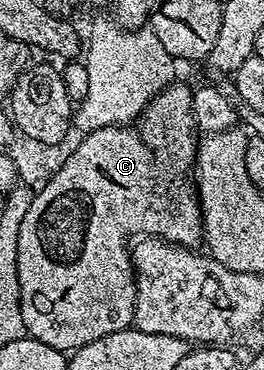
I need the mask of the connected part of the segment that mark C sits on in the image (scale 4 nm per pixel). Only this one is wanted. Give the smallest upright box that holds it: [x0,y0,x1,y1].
[16,84,204,352]

